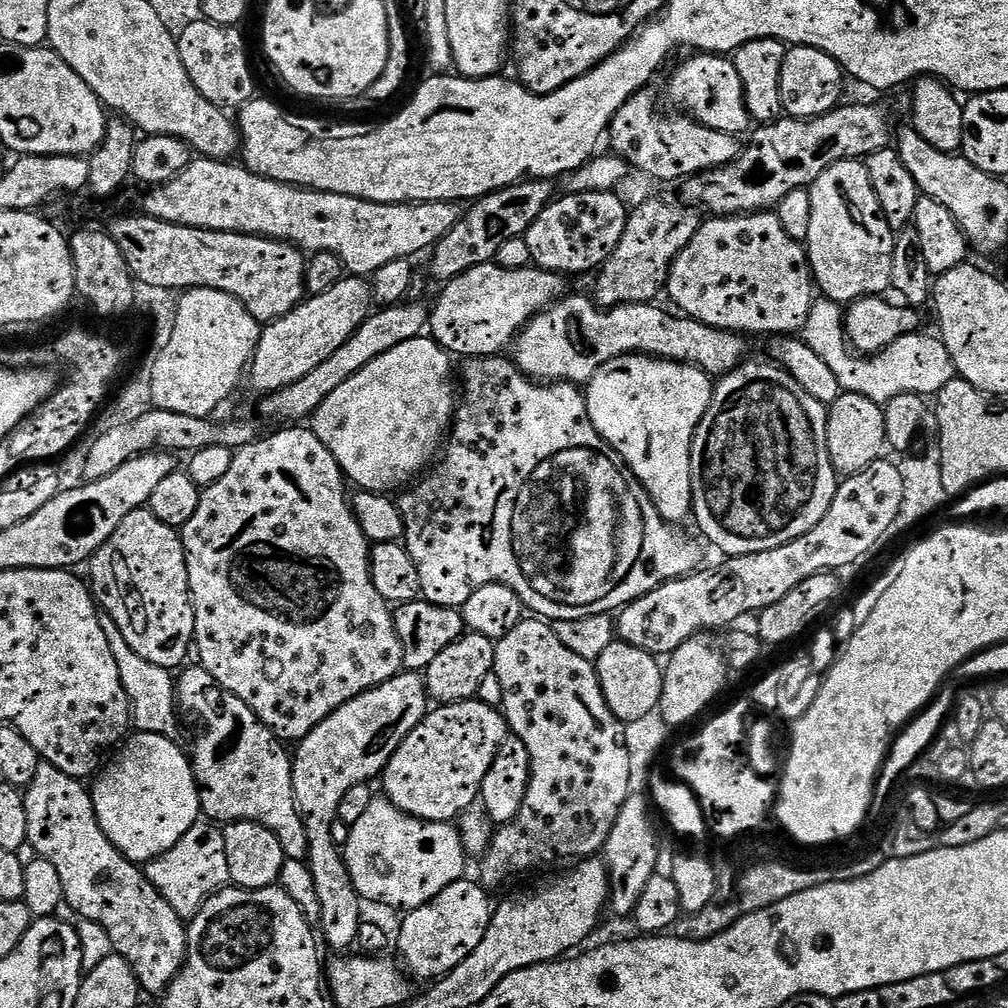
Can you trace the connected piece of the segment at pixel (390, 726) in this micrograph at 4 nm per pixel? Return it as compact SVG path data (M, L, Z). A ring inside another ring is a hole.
M411 670L401 671L400 675L374 686L363 692L361 696L355 696L350 702L346 702L330 718L326 718L313 730L306 739L299 741L297 752L294 752L292 762L292 785L296 795L296 805L300 811L302 822L306 826L308 835L307 865L310 874L314 878L314 890L318 890L320 902L319 927L324 928L322 940L336 950L348 950L356 940L356 935L362 927L360 917L361 898L352 881L352 872L344 861L342 848L331 837L331 823L339 814L339 802L345 797L351 787L359 784L367 784L374 781L376 776L383 773L384 767L390 762L390 758L398 750L398 746L413 732L430 711L430 697L428 687L424 685L421 673Z

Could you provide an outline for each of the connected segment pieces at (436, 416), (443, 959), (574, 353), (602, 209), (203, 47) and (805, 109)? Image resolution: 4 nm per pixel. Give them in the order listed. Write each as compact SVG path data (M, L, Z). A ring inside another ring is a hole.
M424 334L415 336L412 340L402 342L402 346L394 346L386 354L374 358L366 367L358 370L358 374L354 374L354 378L342 382L342 386L338 386L338 390L334 390L334 394L330 394L330 398L326 398L326 402L322 402L322 406L318 406L316 411L312 413L310 417L312 433L322 442L322 446L326 446L326 450L330 450L330 454L334 454L334 458L340 469L344 471L345 477L351 483L353 480L357 484L355 486L357 489L366 492L395 493L397 490L411 485L437 459L438 453L441 451L452 427L452 417L458 403L457 389L452 389L452 363L454 363L453 357L445 352L435 340Z
M471 878L455 880L442 894L430 902L418 906L409 913L401 924L398 941L404 955L402 964L417 981L435 982L445 976L458 962L462 962L482 942L492 921L493 901L488 901L485 889Z
M571 294L565 295L563 298L556 301L551 308L544 309L543 312L532 317L527 324L520 330L519 336L514 341L514 349L516 348L516 356L514 355L514 363L525 376L531 376L533 380L537 382L567 382L575 384L577 386L587 385L588 381L594 378L594 374L602 367L606 362L610 362L614 358L619 356L631 356L633 354L639 354L641 356L654 356L661 360L676 360L679 364L693 364L695 368L701 368L704 372L708 373L713 378L719 378L724 376L728 372L732 372L736 368L740 367L742 361L745 359L746 353L744 353L744 340L745 337L739 332L727 332L726 330L718 330L714 326L706 326L702 322L692 320L689 316L683 314L675 314L671 316L668 312L663 312L662 309L656 308L655 303L651 304L620 304L617 308L601 308L596 303L595 299L589 298L588 300L584 296L571 296Z
M615 191L568 192L561 200L553 199L523 235L526 246L530 246L532 264L543 272L559 272L565 278L599 270L614 254L626 230L630 208L616 195Z
M206 19L190 23L178 37L182 66L190 74L190 82L198 86L198 94L214 106L225 110L239 110L257 95L256 80L248 65L248 48L239 27L227 28Z
M801 44L789 47L784 53L782 74L778 78L781 109L794 120L813 120L816 116L825 116L827 112L841 107L844 80L844 69L837 60L830 58L830 54Z

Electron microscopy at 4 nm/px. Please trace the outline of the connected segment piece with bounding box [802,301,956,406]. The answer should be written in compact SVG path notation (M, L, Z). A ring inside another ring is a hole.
M822 302L813 303L811 313L808 315L802 329L802 339L804 344L810 346L810 350L813 350L818 358L821 358L822 362L825 362L826 366L833 371L835 378L838 379L841 391L862 394L863 397L870 398L876 404L884 406L894 397L904 393L917 394L925 398L935 396L956 378L956 368L953 366L953 360L950 358L943 340L936 336L928 338L924 334L905 332L890 347L884 348L878 353L867 356L847 354L846 350L848 351L848 348L842 325L841 307L834 302Z

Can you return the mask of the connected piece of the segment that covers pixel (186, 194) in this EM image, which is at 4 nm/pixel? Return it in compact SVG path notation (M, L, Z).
M196 158L190 166L186 166L186 170L182 170L182 174L178 174L173 180L165 184L153 187L152 192L144 200L143 211L149 216L165 220L166 222L181 224L186 227L205 228L208 231L228 231L243 232L246 235L264 236L274 240L284 241L288 244L294 244L305 253L329 252L334 254L341 262L344 263L345 269L353 277L368 278L373 272L378 271L382 266L386 266L386 262L394 262L395 260L407 260L416 258L416 255L425 248L431 249L435 244L447 234L450 229L460 221L462 208L459 203L449 202L447 200L430 200L422 204L375 204L369 200L359 200L353 196L343 196L342 194L334 194L333 192L313 192L310 188L298 188L294 184L283 184L277 180L267 180L266 177L252 172L244 167L240 162L229 162L224 158Z

